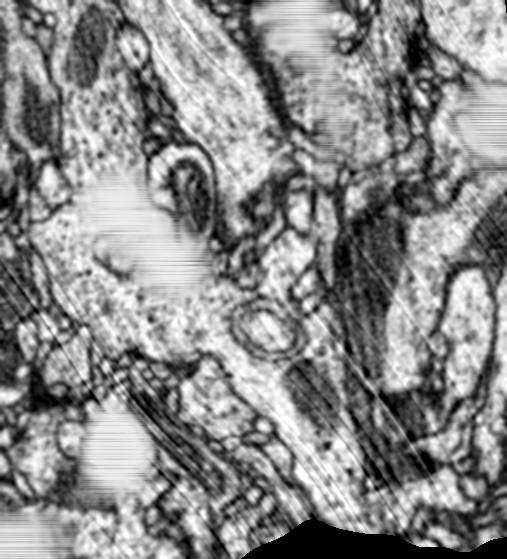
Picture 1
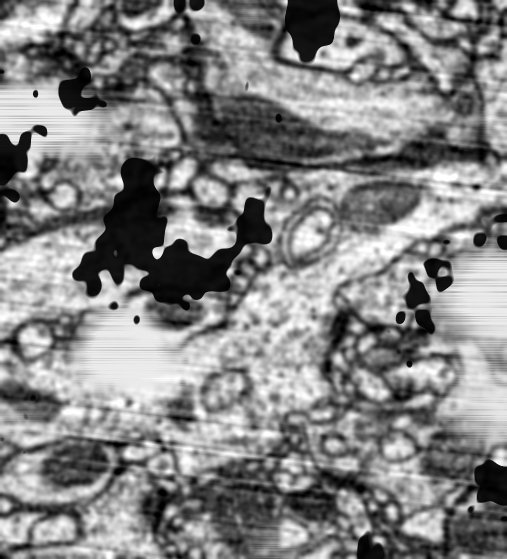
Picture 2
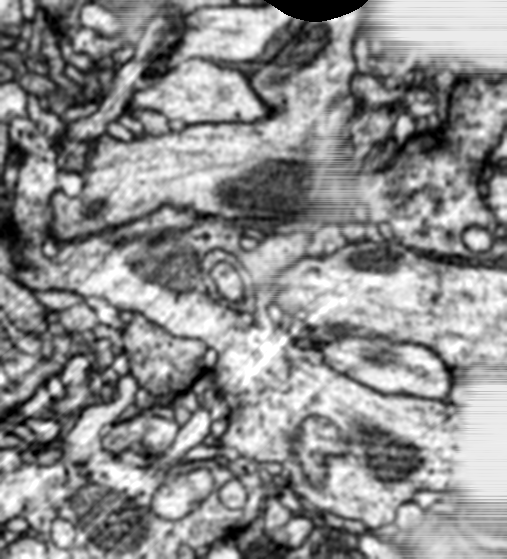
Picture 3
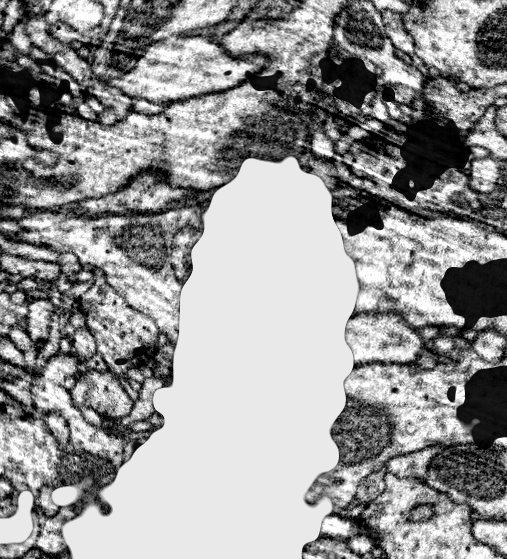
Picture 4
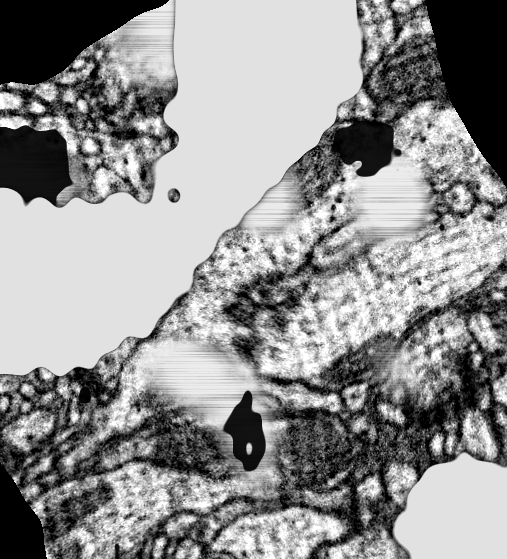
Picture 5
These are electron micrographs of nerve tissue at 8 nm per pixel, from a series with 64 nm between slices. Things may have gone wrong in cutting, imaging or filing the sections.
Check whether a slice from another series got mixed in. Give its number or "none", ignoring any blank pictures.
none

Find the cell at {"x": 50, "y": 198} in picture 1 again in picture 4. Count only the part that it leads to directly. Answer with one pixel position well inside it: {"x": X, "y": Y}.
{"x": 417, "y": 465}

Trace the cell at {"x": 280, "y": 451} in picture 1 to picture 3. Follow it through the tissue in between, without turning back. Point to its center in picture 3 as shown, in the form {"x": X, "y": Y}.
{"x": 79, "y": 319}

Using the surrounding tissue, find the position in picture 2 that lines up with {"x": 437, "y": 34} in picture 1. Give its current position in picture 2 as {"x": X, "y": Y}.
{"x": 40, "y": 36}

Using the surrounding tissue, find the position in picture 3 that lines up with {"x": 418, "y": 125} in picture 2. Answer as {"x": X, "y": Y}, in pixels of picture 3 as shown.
{"x": 116, "y": 194}

